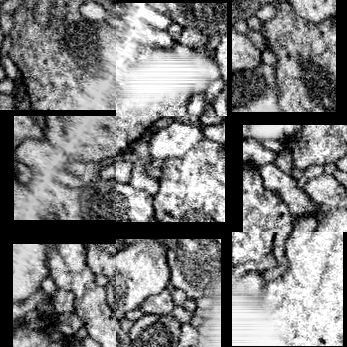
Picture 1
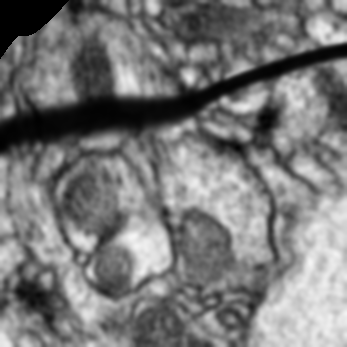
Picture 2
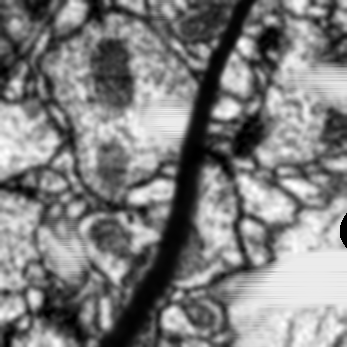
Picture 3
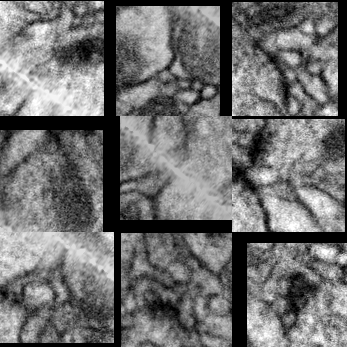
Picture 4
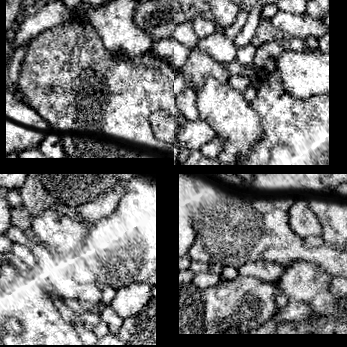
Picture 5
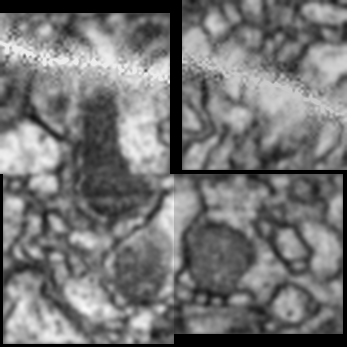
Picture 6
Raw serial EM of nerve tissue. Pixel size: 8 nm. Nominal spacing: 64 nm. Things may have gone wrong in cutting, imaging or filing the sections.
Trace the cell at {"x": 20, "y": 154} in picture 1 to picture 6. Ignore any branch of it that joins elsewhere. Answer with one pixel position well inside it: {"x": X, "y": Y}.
{"x": 44, "y": 185}

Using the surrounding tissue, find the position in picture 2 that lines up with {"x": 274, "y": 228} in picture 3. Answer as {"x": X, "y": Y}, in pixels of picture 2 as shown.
{"x": 300, "y": 223}

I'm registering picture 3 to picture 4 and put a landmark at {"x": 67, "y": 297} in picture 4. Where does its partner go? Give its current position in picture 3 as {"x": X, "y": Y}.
{"x": 80, "y": 190}

